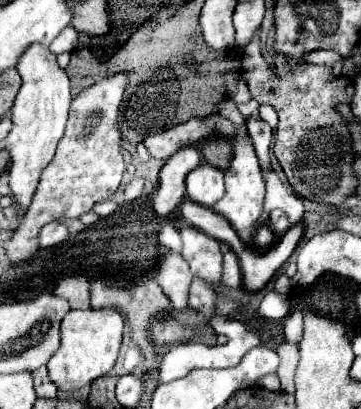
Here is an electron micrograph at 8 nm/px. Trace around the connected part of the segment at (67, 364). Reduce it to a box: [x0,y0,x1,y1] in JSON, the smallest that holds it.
[47,309,123,393]

